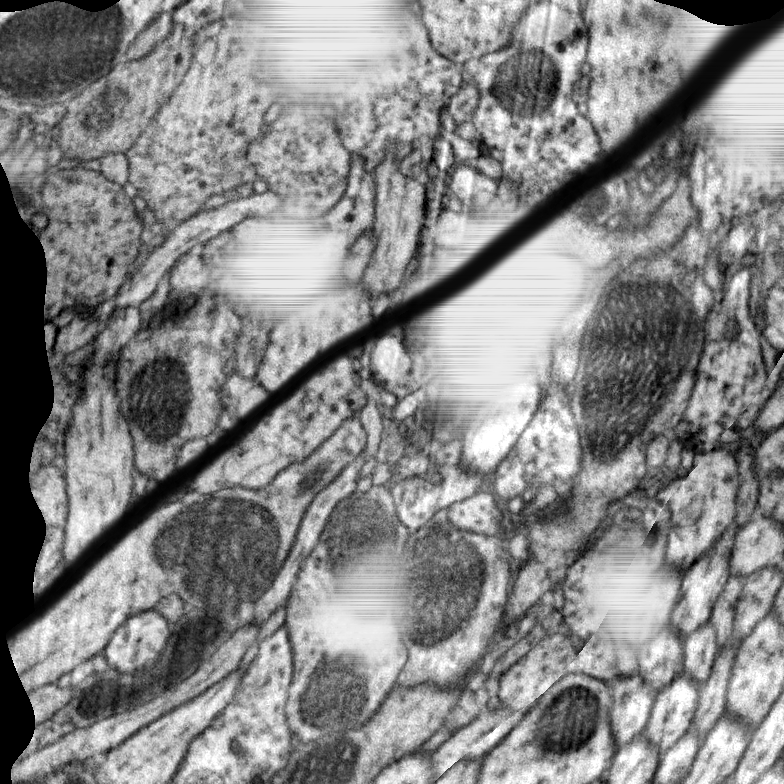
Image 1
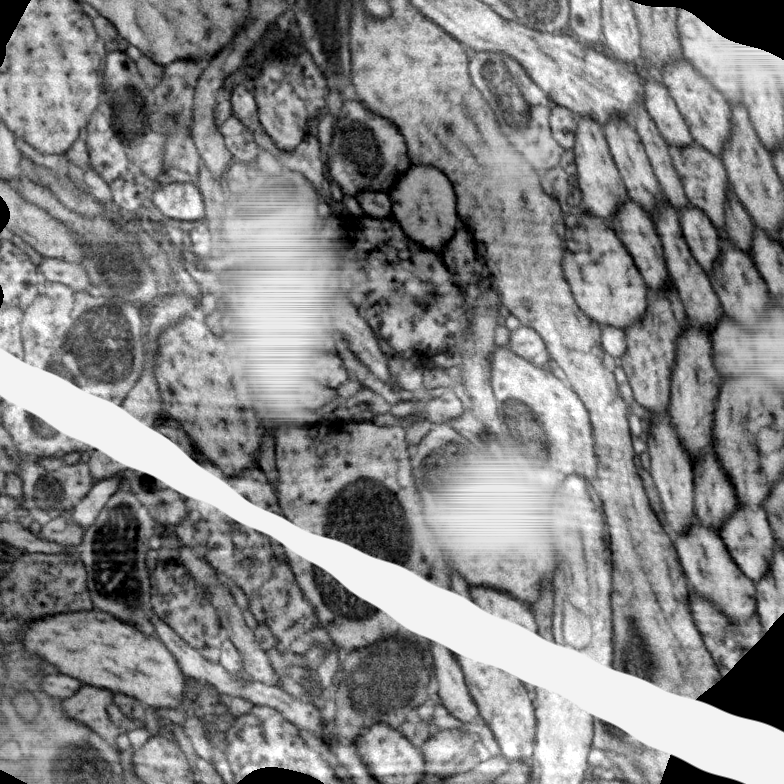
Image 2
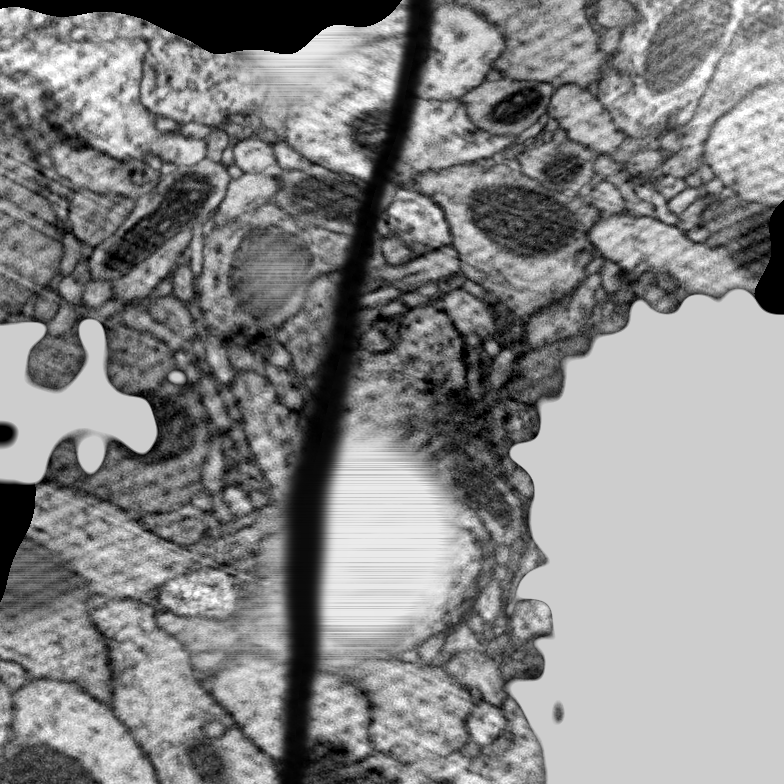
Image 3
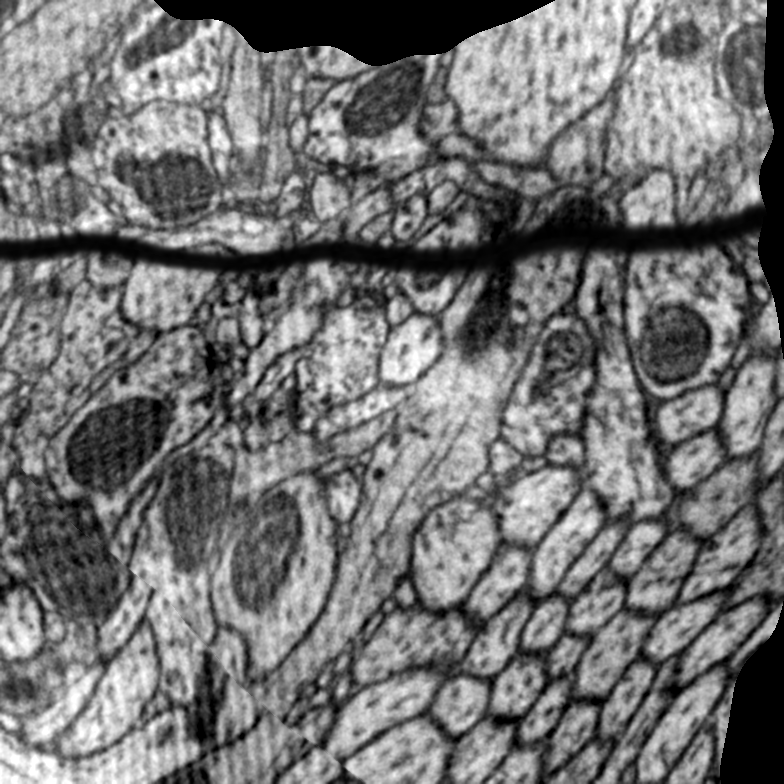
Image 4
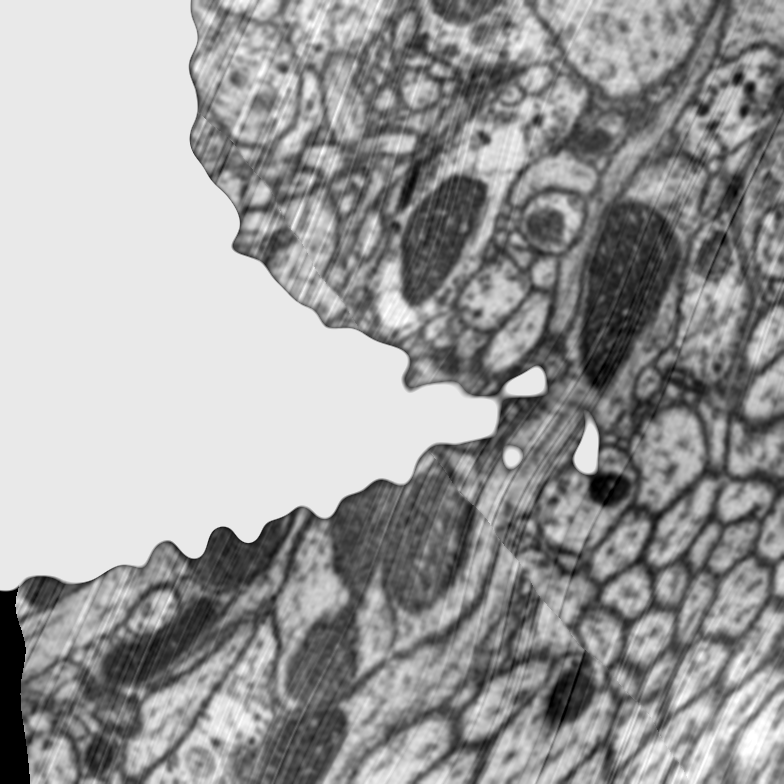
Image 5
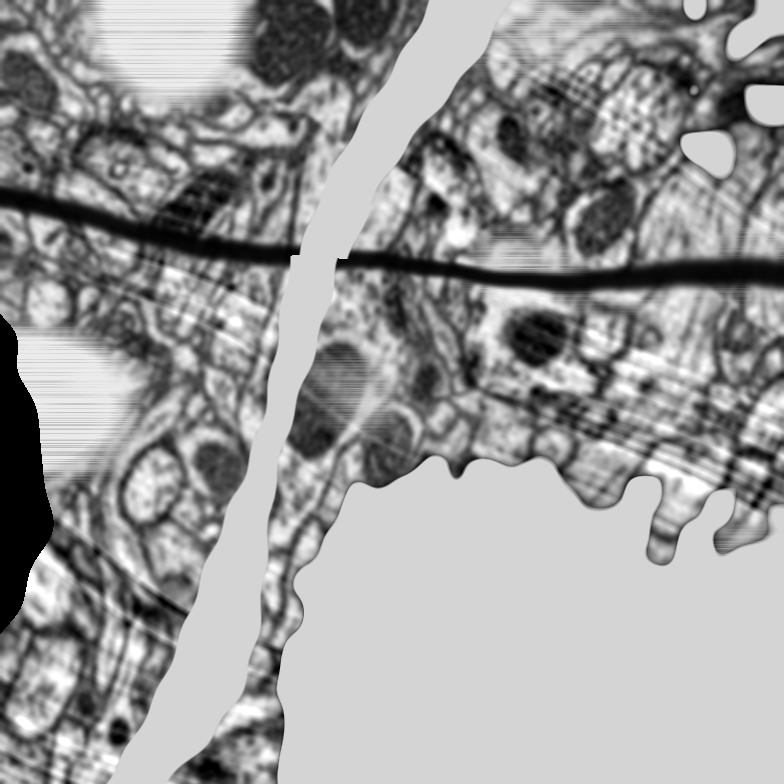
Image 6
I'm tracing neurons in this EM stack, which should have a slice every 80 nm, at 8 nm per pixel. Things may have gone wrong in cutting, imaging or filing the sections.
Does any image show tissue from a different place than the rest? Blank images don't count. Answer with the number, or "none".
3

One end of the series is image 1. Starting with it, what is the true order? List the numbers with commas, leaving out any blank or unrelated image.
1, 5, 4, 2, 6

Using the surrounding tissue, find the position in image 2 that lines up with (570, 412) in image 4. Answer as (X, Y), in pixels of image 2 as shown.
(545, 102)

